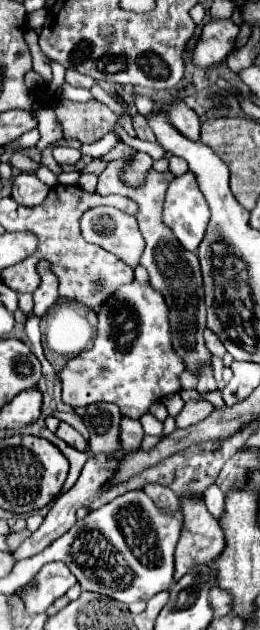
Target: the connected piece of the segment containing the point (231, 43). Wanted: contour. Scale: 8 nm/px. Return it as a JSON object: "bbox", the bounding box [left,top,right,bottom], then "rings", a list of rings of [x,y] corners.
{"bbox":[193,19,239,67],"rings":[[[231,19],[209,21],[203,27],[203,33],[193,53],[195,65],[209,67],[213,63],[223,61],[235,49],[237,33],[239,33],[239,25],[235,25]]]}

